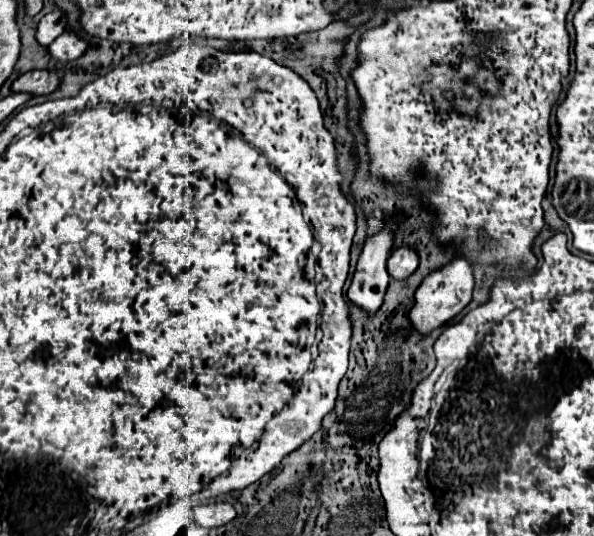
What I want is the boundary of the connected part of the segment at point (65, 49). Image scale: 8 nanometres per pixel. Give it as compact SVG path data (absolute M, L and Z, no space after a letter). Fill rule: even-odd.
M74 31L62 33L54 43L48 45L48 55L62 63L80 57L84 51L86 51L86 41L80 35L76 35Z

